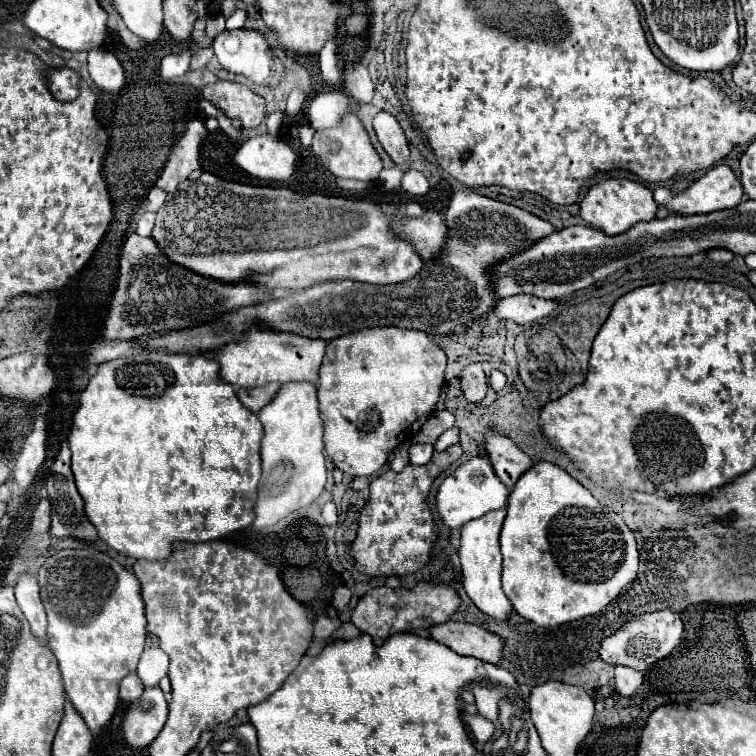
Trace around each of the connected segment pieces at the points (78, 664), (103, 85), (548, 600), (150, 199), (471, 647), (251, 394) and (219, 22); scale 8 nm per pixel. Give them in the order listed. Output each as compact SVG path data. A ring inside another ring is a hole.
M89 549L53 553L37 579L49 621L49 649L59 661L65 693L95 738L117 709L121 679L137 669L143 653L147 619L141 585L113 557Z
M107 49L89 51L89 75L93 83L107 93L115 93L123 87L125 75L117 57Z
M549 461L535 463L515 483L501 531L501 555L505 595L523 619L533 621L539 627L557 627L581 617L597 615L635 581L639 569L637 541L625 521L603 507L591 491L577 483L567 471Z
M152 186L146 196L149 210L151 212L157 212L159 207L161 207L165 202L166 196L167 193L164 190L156 186Z
M447 621L441 627L431 627L431 637L445 643L459 655L469 655L487 663L499 663L503 639L479 625Z
M269 383L265 387L257 387L257 389L237 389L237 397L249 411L259 413L259 409L263 409L273 399L273 395L277 393L279 387L281 385L277 385L277 383Z
M219 13L219 15L213 15L207 19L207 29L205 29L205 35L219 35L221 31L225 31L225 17Z

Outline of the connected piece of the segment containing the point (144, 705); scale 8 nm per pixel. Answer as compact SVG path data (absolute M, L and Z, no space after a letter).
M147 687L123 715L121 731L125 741L141 751L153 743L167 721L167 701L159 687Z

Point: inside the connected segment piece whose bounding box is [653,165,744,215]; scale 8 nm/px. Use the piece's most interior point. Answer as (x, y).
(718, 189)

